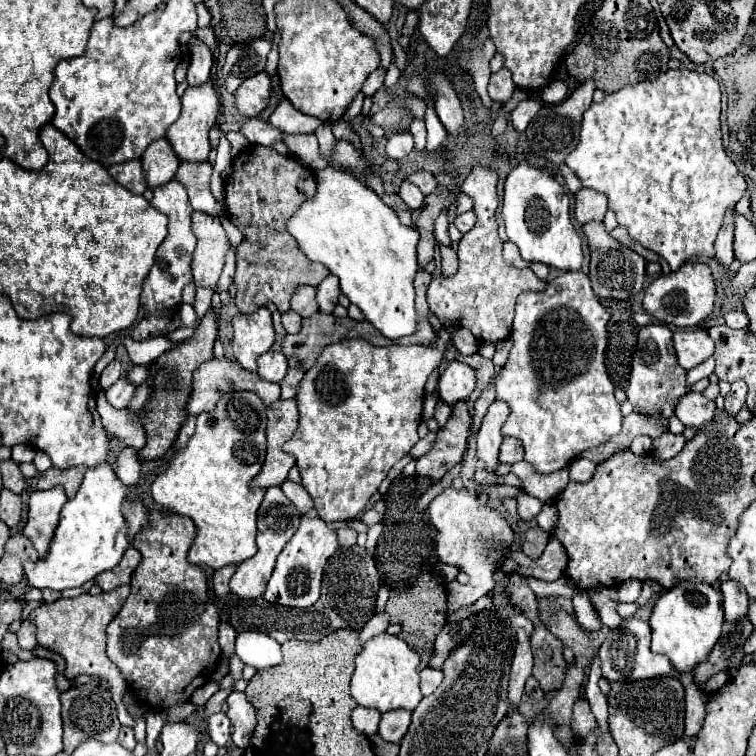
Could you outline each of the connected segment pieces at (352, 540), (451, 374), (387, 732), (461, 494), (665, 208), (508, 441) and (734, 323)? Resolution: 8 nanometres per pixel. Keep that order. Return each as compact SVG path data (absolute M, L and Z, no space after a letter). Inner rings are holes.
M341 527L341 529L337 529L337 533L339 533L341 547L353 547L357 543L357 531L353 531L349 527Z
M451 361L439 375L437 393L447 405L467 401L473 389L475 389L475 371L465 363Z
M405 709L387 711L381 715L377 731L385 741L399 743L403 739L403 735L407 733L409 723L411 723L411 711L405 711Z
M445 489L439 493L427 507L429 523L437 529L437 557L441 563L455 565L457 569L465 571L471 579L467 585L449 585L447 603L449 613L463 607L473 605L479 597L487 595L495 589L493 571L503 561L503 553L513 541L513 531L507 521L499 515L499 511L485 505L483 499L471 495L467 489ZM503 545L503 551L497 551Z
M669 69L655 81L627 85L617 93L605 95L601 103L593 103L583 115L579 145L565 159L581 185L605 193L619 225L627 227L643 247L665 257L671 271L677 271L689 257L713 257L713 241L725 213L747 191L745 179L723 149L719 113L721 91L711 75Z
M505 437L503 445L501 445L501 451L499 451L499 457L501 457L501 463L523 461L523 445L521 445L521 441L517 441L513 437Z
M729 311L725 313L725 325L733 327L733 329L749 329L749 319L745 315L745 311Z

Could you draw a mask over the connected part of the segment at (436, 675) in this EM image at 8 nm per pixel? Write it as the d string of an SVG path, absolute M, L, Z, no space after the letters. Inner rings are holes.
M429 667L423 669L419 673L419 677L421 677L421 693L423 693L423 697L431 695L443 681L443 673L437 671L437 669L429 669Z

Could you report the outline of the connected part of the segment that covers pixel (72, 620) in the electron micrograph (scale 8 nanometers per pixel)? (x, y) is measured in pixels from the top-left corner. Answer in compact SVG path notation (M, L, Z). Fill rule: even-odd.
M121 585L109 593L99 593L99 595L83 593L73 599L59 599L53 603L43 603L29 617L37 627L37 643L45 649L59 653L65 659L67 663L65 677L69 681L73 681L79 675L101 677L111 685L113 699L117 701L127 691L127 683L121 671L105 655L105 629L123 607L127 595L129 595L129 585Z

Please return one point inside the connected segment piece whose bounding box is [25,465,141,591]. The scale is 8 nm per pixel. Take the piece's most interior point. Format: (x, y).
(93, 534)

